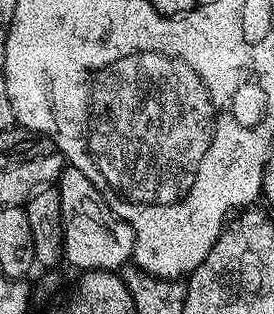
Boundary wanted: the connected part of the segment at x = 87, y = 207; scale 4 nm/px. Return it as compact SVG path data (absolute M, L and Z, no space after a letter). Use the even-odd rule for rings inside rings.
M63 169L56 188L60 195L62 212L62 255L65 264L75 265L78 271L118 271L134 256L134 232L126 221L121 221L107 209L98 196L97 187L84 175L84 171Z

